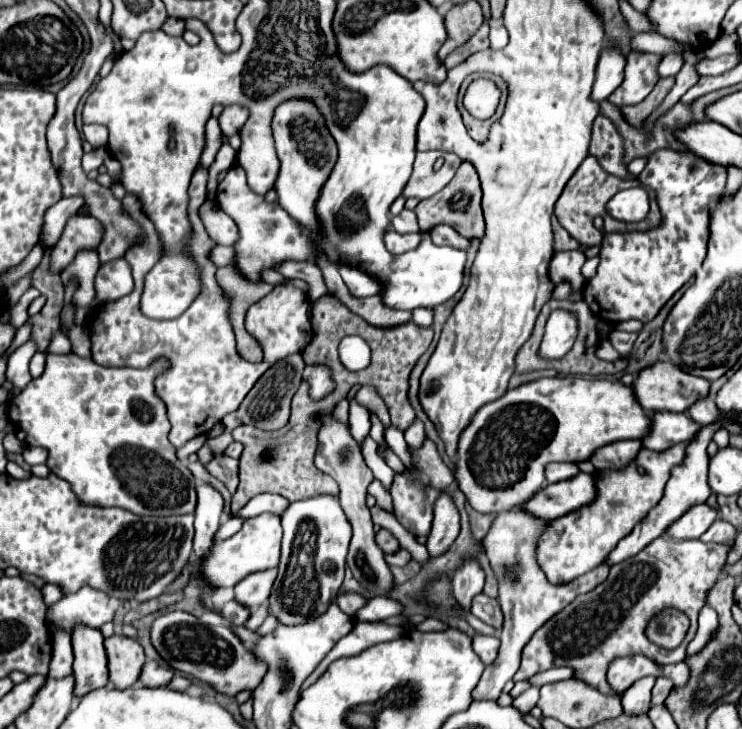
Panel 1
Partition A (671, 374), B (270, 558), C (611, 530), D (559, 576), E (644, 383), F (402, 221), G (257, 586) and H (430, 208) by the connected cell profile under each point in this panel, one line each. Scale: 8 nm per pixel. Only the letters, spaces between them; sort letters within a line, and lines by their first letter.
A E
B
C D
F
G
H

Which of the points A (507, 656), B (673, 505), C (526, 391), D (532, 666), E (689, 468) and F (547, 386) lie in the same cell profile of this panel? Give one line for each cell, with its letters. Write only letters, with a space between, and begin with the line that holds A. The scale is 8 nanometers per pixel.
A
B E
C F
D

